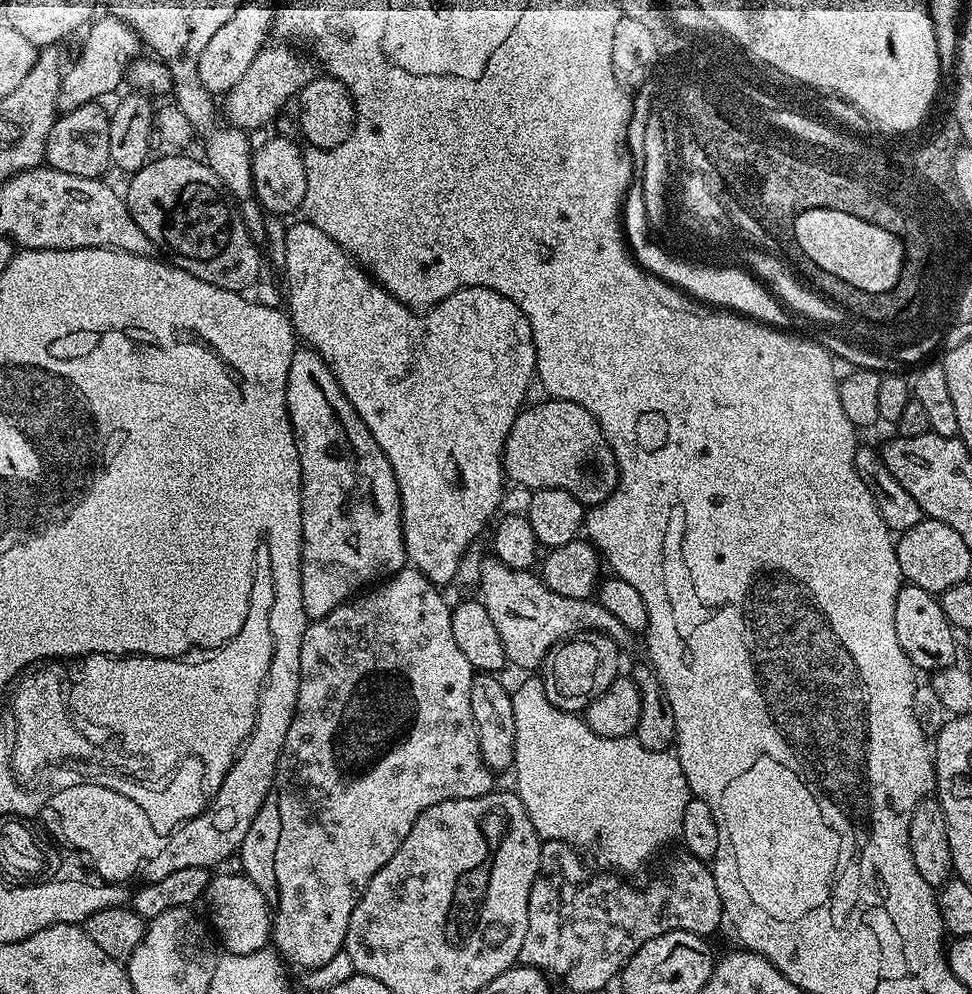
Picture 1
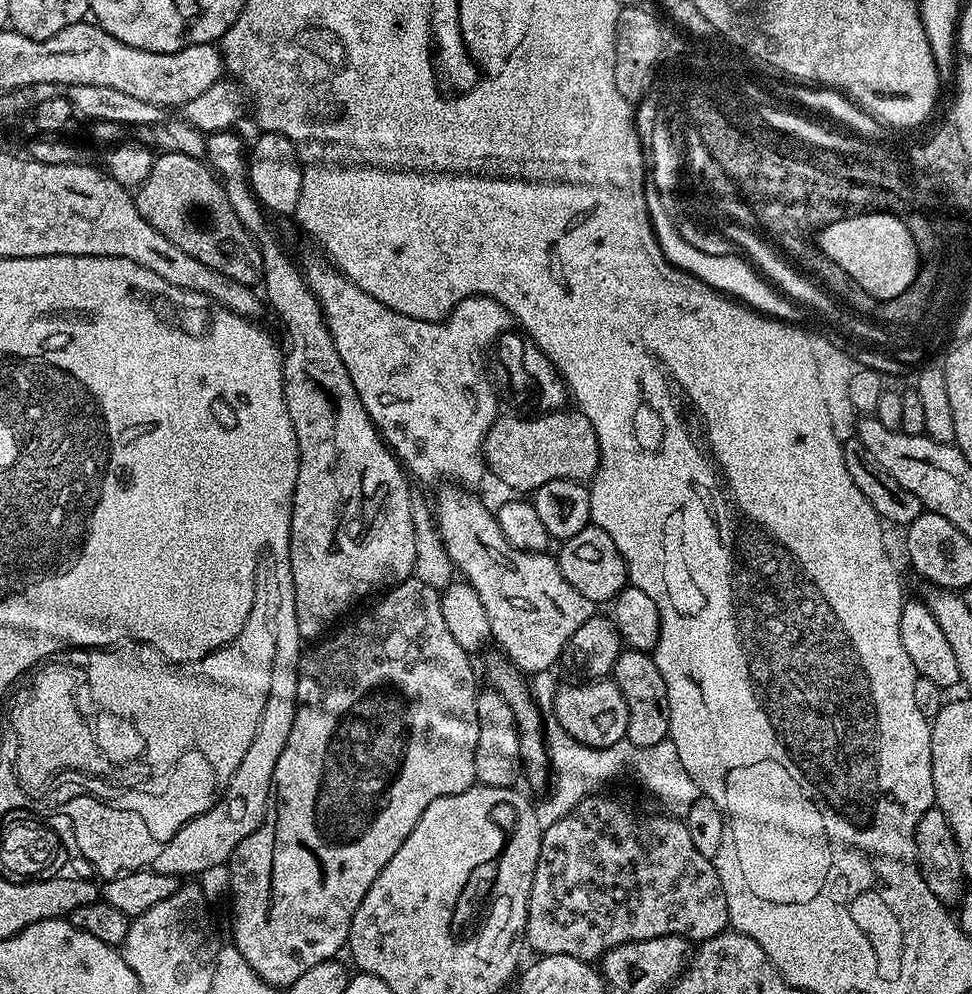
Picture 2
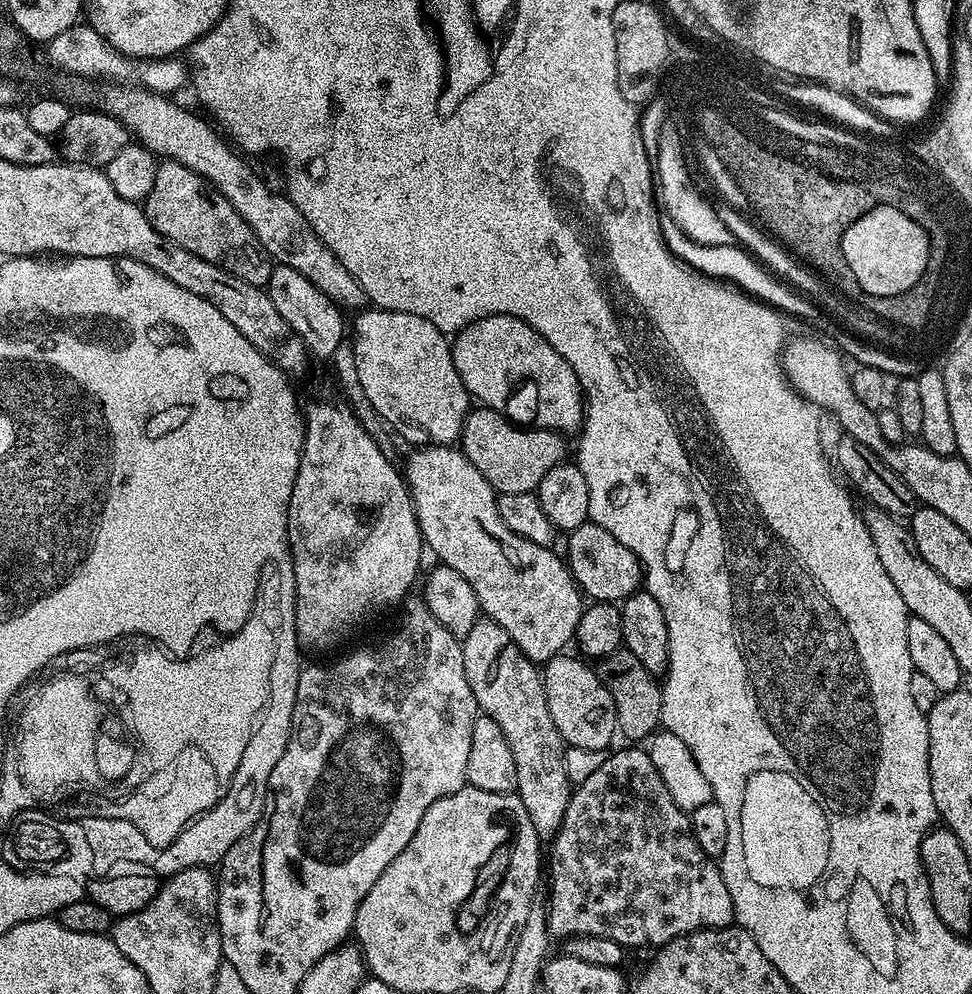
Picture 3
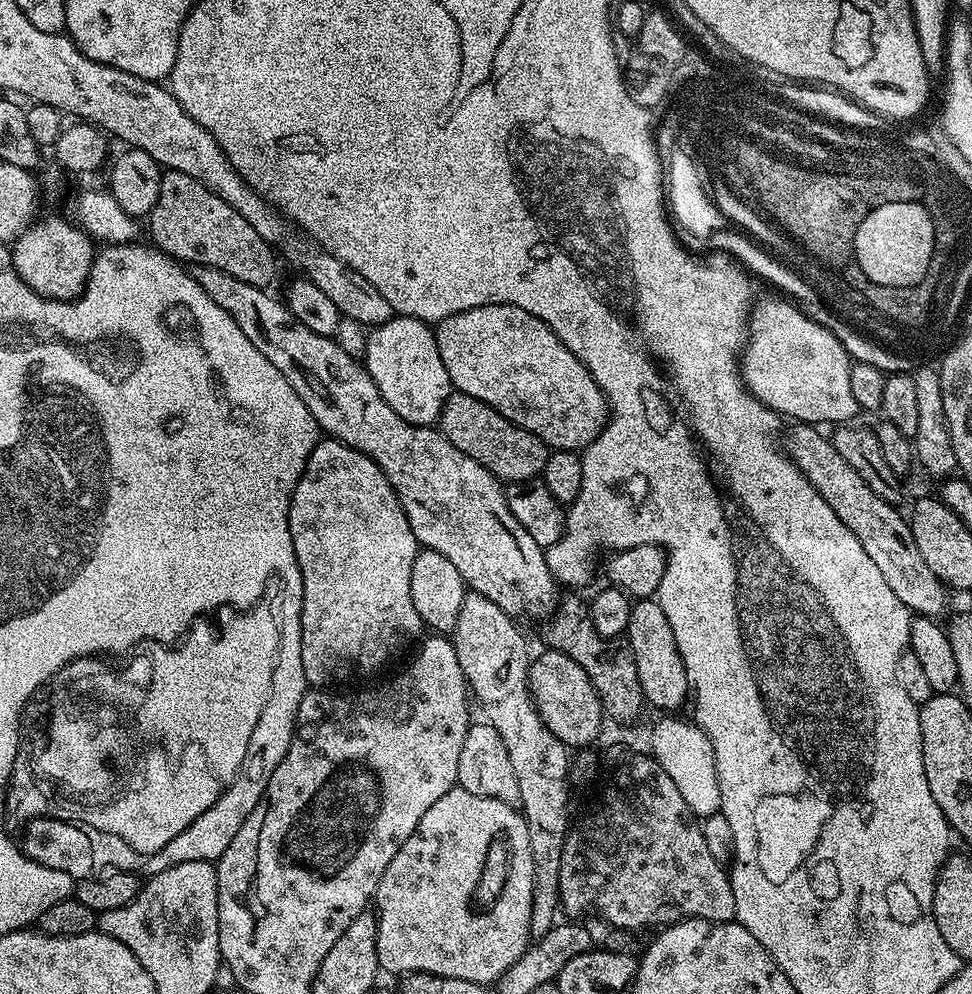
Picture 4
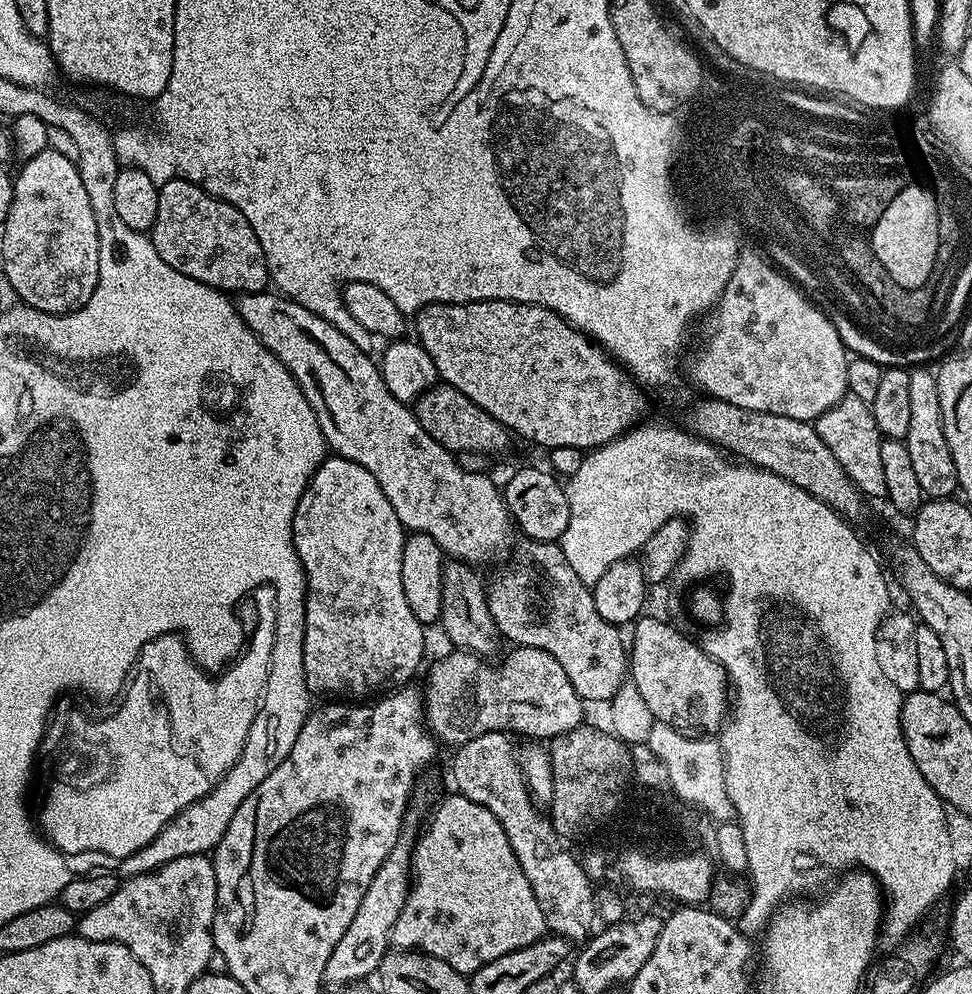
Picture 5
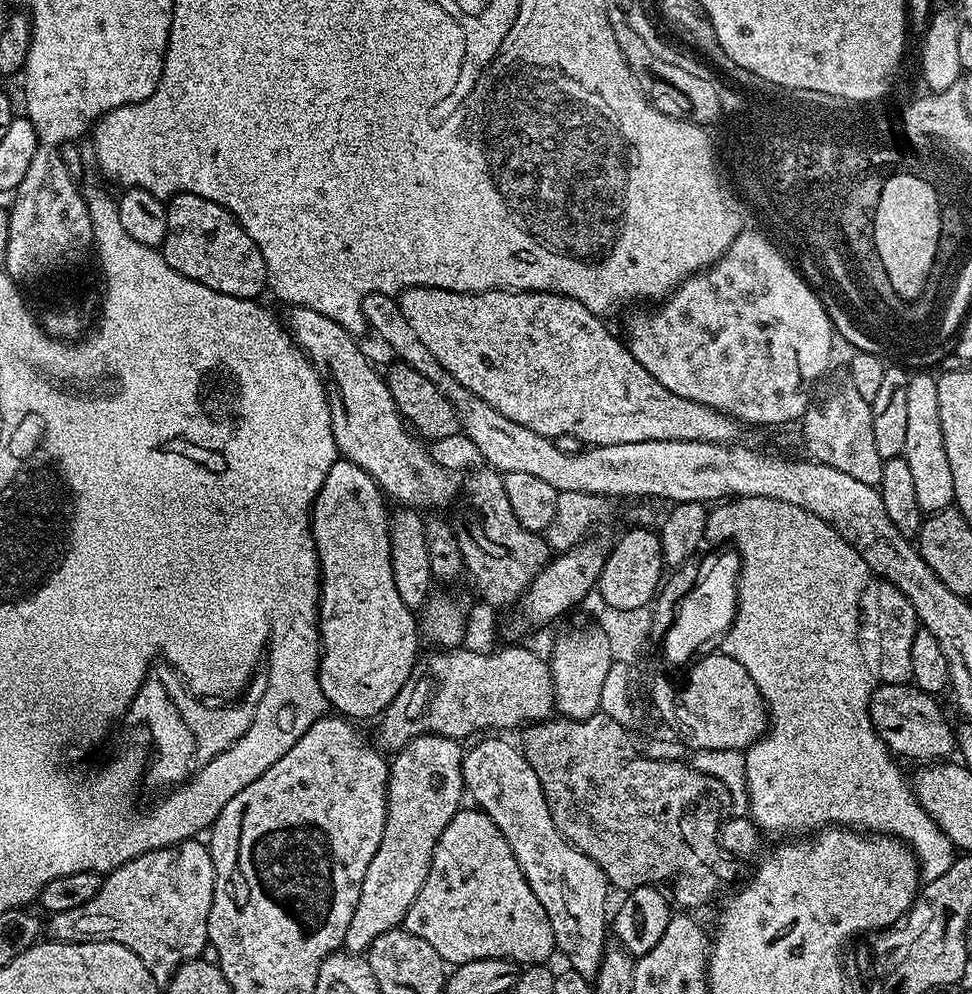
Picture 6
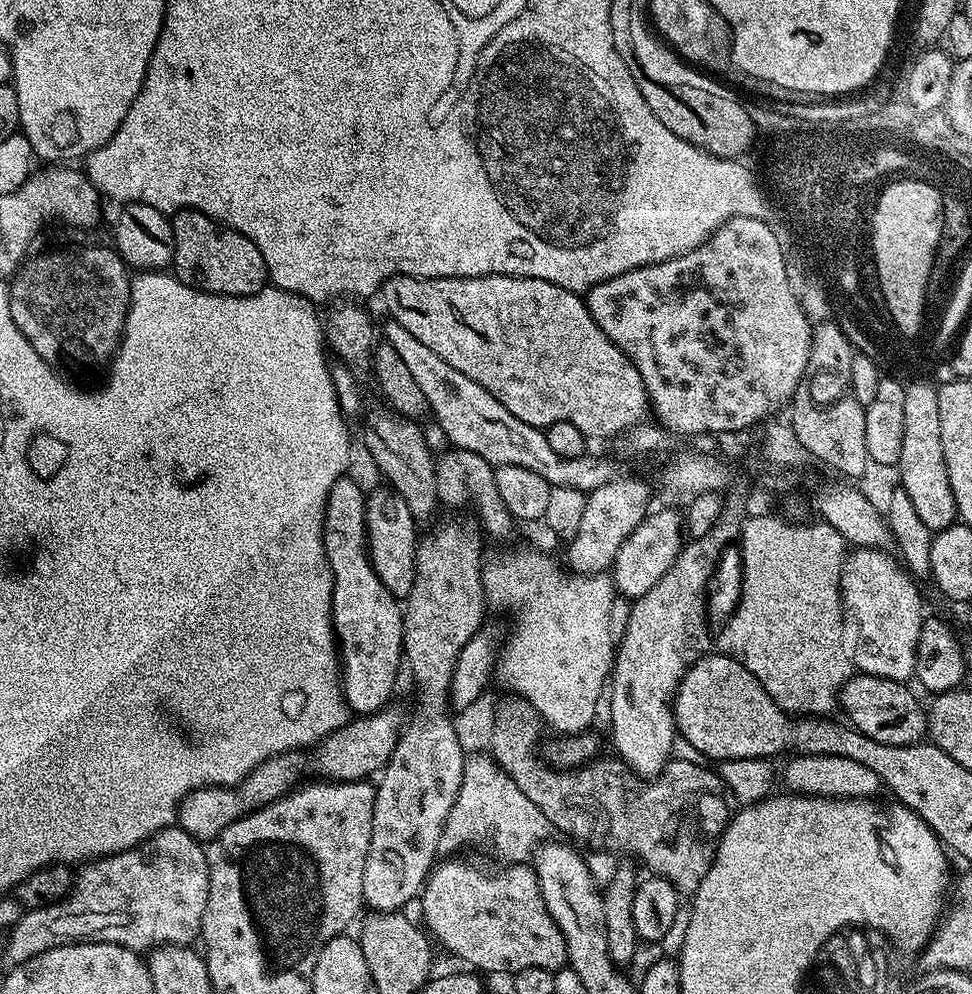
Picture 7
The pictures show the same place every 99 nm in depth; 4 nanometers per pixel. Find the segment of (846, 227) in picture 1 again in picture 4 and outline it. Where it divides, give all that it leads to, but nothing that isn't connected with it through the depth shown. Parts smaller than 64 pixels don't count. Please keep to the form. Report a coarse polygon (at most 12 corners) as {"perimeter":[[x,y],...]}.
{"perimeter":[[916,205],[860,228],[858,262],[888,284],[923,274],[932,230]]}

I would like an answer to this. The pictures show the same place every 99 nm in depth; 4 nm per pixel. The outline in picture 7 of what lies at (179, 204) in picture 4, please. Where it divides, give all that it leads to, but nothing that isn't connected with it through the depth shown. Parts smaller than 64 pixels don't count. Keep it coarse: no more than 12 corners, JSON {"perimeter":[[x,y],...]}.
{"perimeter":[[193,208],[171,217],[177,280],[249,296],[269,283],[250,238]]}

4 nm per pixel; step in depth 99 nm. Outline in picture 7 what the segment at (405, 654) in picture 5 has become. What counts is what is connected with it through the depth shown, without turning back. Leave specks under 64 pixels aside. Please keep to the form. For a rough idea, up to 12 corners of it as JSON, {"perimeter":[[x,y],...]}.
{"perimeter":[[334,482],[324,515],[332,630],[356,714],[404,660],[401,601],[368,556],[366,492]]}

